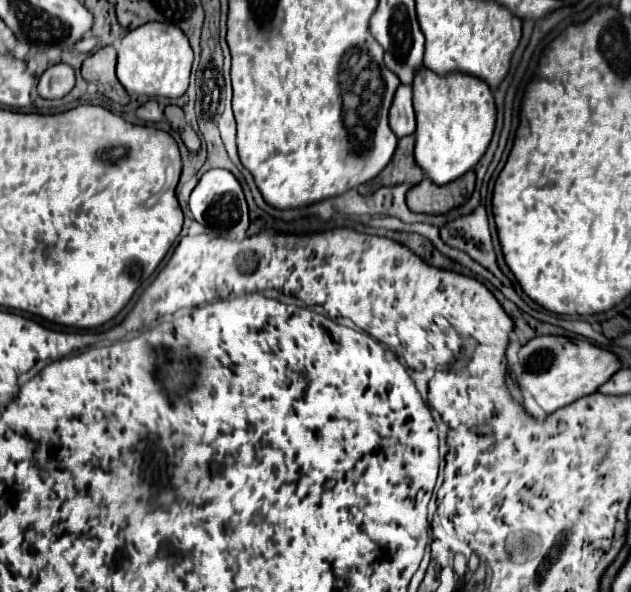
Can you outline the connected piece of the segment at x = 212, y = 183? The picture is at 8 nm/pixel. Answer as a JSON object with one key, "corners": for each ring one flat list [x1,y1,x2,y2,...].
{"corners":[[208,170,196,188,190,194,190,212,196,222,206,226,218,236,234,238,238,234,244,234,248,230,250,218,248,218,248,206,244,200,244,192,236,176,228,170]]}

